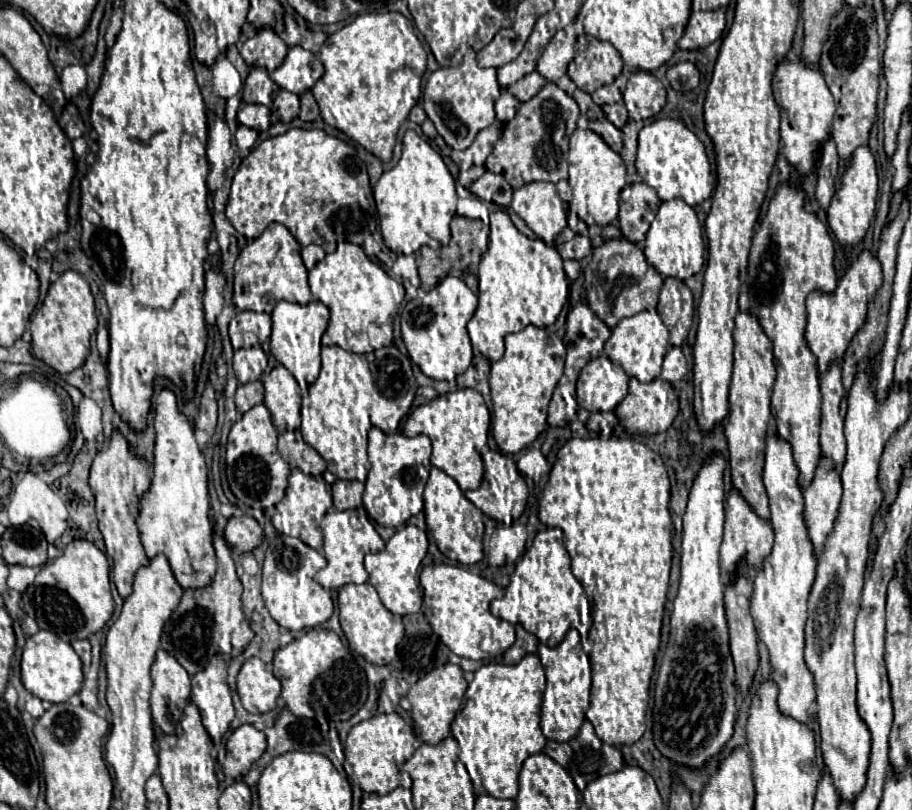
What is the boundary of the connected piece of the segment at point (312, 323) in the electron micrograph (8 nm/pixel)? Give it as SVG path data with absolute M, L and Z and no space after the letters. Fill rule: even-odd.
M290 301L276 303L272 311L272 355L296 377L302 391L306 391L320 373L320 337L328 327L330 311L320 301L310 301L308 305L298 305Z

